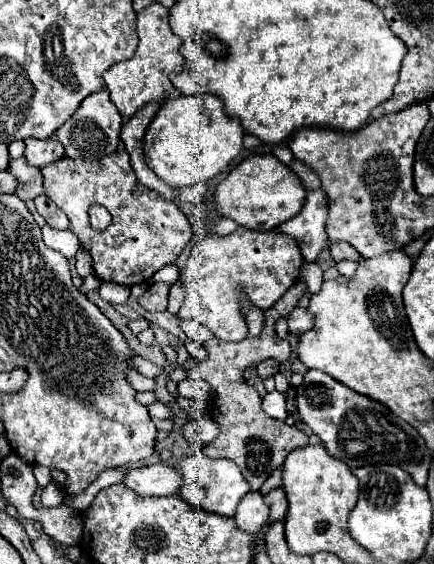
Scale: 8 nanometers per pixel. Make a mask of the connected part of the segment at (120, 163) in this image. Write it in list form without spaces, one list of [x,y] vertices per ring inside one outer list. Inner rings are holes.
[[[124,151],[106,155],[100,161],[62,157],[42,167],[46,195],[68,215],[70,231],[90,249],[96,277],[126,287],[148,281],[162,265],[174,263],[192,237],[186,215],[160,193],[140,185],[128,159]],[[92,203],[104,205],[112,215],[112,223],[104,231],[90,227],[88,209]]]

